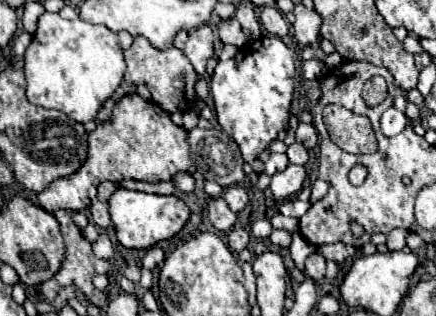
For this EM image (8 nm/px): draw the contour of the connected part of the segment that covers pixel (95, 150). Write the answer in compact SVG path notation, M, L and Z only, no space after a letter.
M129 93L117 101L111 119L99 123L97 129L89 133L89 155L85 165L67 179L55 179L55 183L37 195L37 201L49 213L57 209L81 211L91 205L91 201L87 203L85 199L87 191L103 181L171 181L179 171L195 173L195 165L189 159L187 131L175 125L171 115L163 111L155 101L145 101L137 93Z

